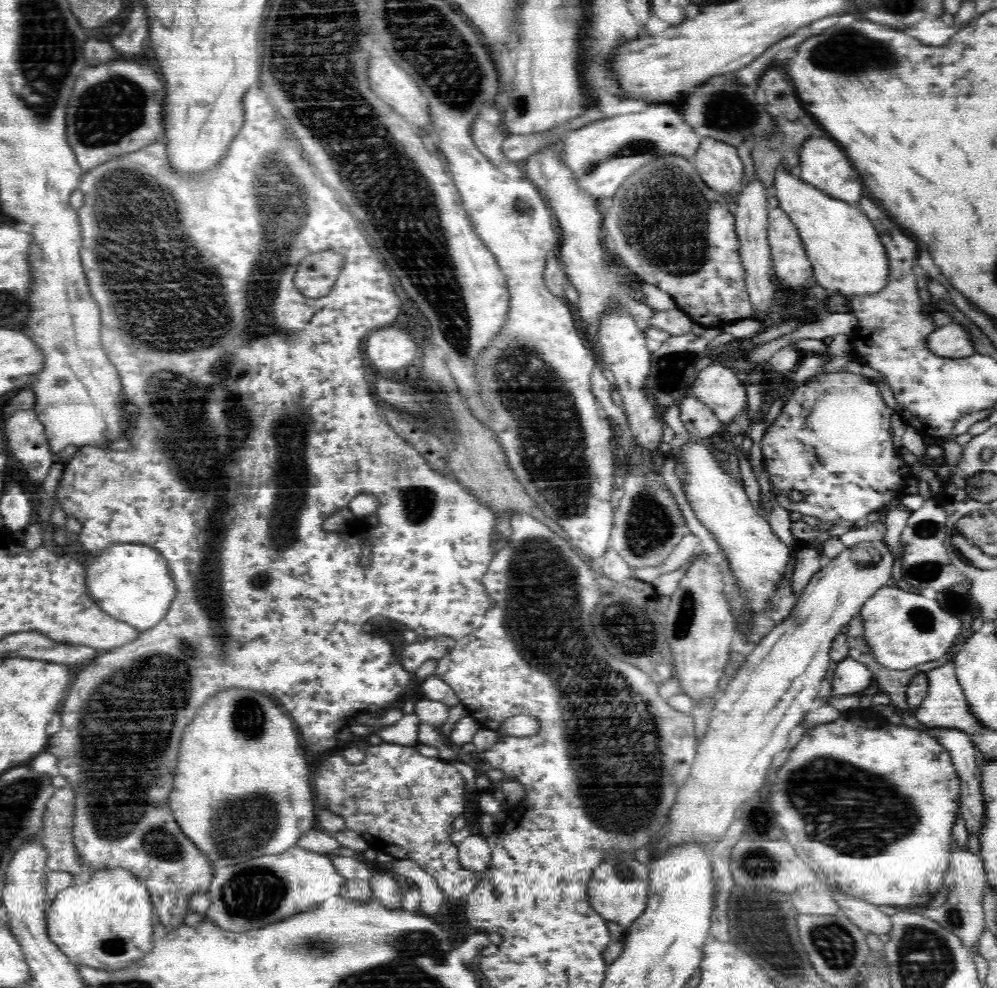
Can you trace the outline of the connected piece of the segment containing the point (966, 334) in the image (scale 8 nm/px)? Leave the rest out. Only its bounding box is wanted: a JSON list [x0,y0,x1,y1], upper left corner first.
[928,323,975,359]

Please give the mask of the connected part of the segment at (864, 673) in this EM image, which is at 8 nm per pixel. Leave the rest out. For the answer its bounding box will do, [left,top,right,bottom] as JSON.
[832,656,873,698]

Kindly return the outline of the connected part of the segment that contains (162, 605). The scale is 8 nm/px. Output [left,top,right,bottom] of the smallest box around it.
[86,543,177,632]

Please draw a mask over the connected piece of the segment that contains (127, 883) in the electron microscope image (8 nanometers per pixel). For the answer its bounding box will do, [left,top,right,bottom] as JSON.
[47,869,153,971]

